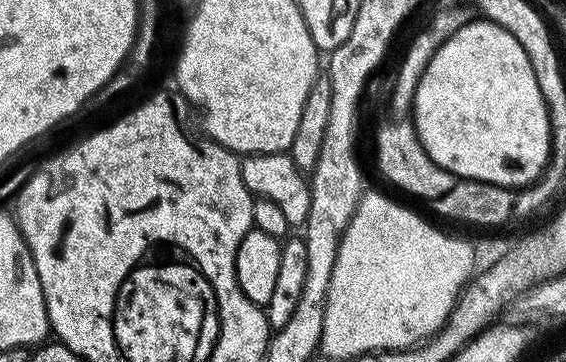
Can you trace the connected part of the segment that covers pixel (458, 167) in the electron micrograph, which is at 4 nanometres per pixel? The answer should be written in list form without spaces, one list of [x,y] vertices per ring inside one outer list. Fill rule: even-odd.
[[[467,21],[428,61],[418,79],[412,118],[428,157],[459,180],[475,179],[526,189],[542,178],[550,161],[550,112],[540,93],[534,64],[508,29],[489,21]]]

